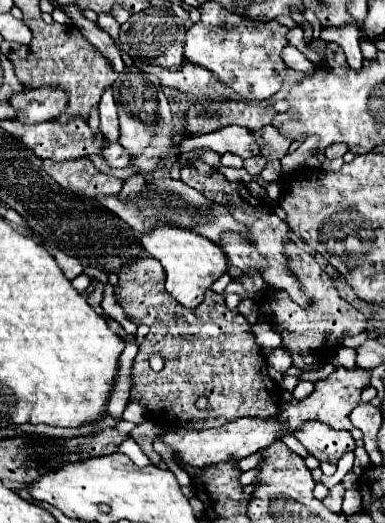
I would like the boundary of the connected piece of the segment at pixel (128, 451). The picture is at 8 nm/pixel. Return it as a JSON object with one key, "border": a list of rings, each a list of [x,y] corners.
{"border":[[[127,439],[127,445],[121,447],[119,451],[125,453],[125,455],[127,455],[135,465],[139,465],[139,467],[147,467],[147,465],[149,465],[149,457],[141,451],[141,447],[139,447],[133,439]]]}

